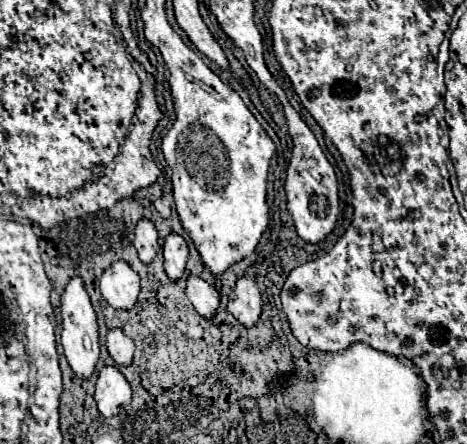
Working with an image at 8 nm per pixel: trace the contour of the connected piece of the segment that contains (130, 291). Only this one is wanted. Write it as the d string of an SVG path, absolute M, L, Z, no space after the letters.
M124 260L108 266L100 278L100 292L104 300L120 310L128 310L136 304L140 294L140 276Z

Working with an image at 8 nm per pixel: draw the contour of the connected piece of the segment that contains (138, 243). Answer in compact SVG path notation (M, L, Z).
M142 218L138 224L136 224L136 232L134 232L134 246L138 250L138 258L148 264L154 260L156 252L160 250L160 244L158 244L158 232L156 232L156 226L152 220L148 218Z

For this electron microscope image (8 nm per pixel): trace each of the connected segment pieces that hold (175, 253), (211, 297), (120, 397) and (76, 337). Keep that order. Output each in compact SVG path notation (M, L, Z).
M168 234L164 240L164 270L170 280L178 280L184 276L186 260L188 260L188 244L180 234Z
M190 274L188 276L188 288L186 288L186 294L192 302L192 306L196 308L196 312L204 318L212 318L216 314L216 308L220 304L220 294L218 290L208 284L206 280L202 280L200 276L196 274Z
M104 366L98 372L94 398L98 402L100 414L110 418L110 416L118 414L118 410L122 406L130 404L132 390L130 390L128 380L124 378L124 374L116 366Z
M74 276L64 292L62 292L62 304L60 304L60 312L62 312L62 346L64 346L64 354L72 366L72 370L76 372L78 378L90 378L90 374L94 372L94 366L98 362L100 356L100 336L98 336L98 320L96 320L96 312L92 308L86 284L82 280L82 276Z

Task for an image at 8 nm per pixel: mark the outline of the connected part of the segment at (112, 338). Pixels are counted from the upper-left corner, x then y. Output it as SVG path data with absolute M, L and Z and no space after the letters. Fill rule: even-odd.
M112 328L106 334L106 346L110 356L114 358L116 364L126 366L132 362L134 356L134 340L130 336L126 336L120 328Z

